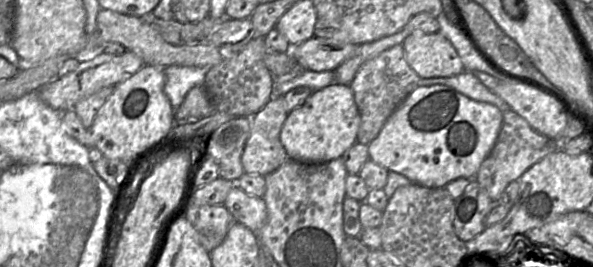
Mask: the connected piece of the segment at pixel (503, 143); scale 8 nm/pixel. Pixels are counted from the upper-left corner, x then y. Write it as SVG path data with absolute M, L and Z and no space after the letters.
M513 110L503 112L503 123L497 141L472 180L485 189L493 202L497 202L510 182L518 180L531 166L558 149L558 141L534 130L519 114Z

